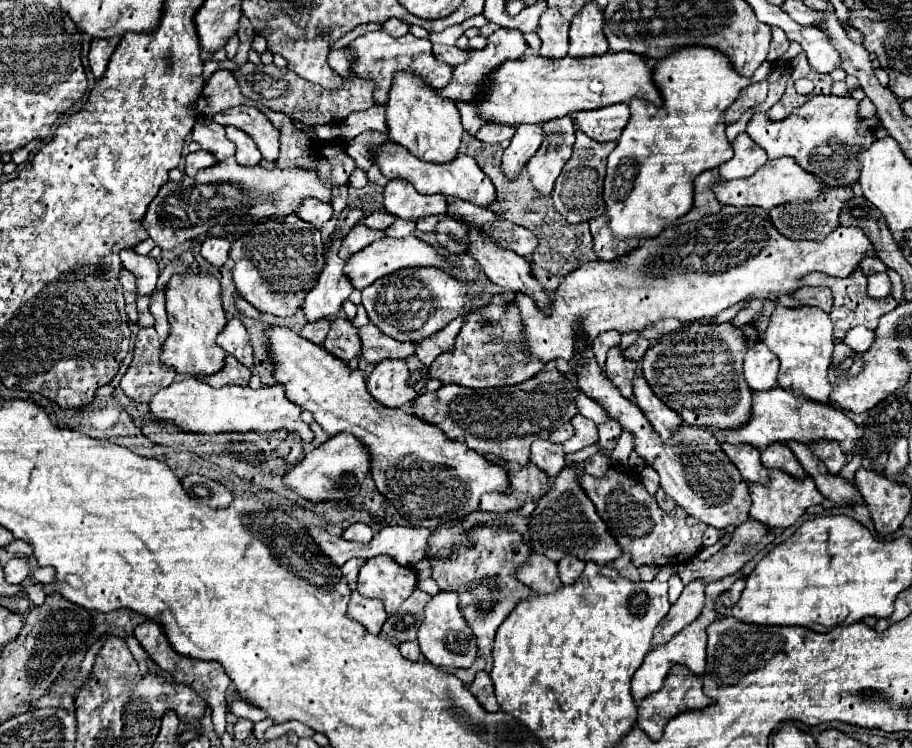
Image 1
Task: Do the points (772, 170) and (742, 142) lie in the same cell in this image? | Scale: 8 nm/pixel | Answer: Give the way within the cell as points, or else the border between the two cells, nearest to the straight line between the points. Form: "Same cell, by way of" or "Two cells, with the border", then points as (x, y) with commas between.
Two cells, with the border (718, 178), (725, 181), (734, 181), (740, 178), (748, 178), (748, 176), (751, 176), (752, 174), (754, 174), (754, 172), (757, 172), (769, 159)

